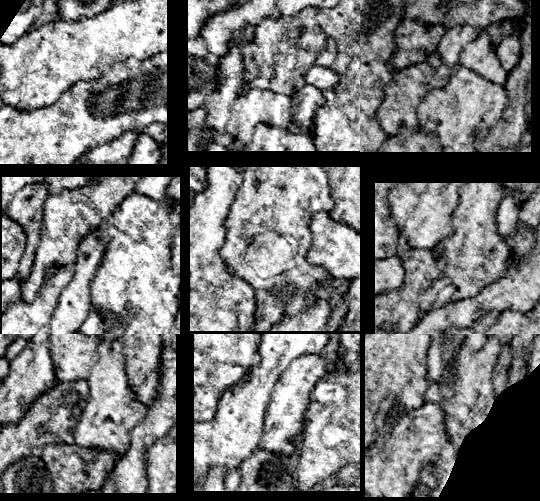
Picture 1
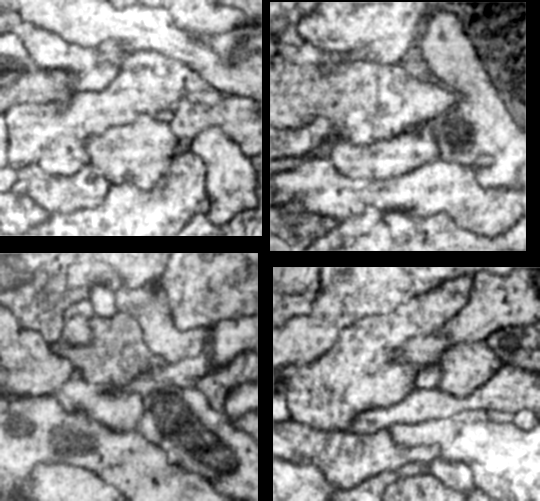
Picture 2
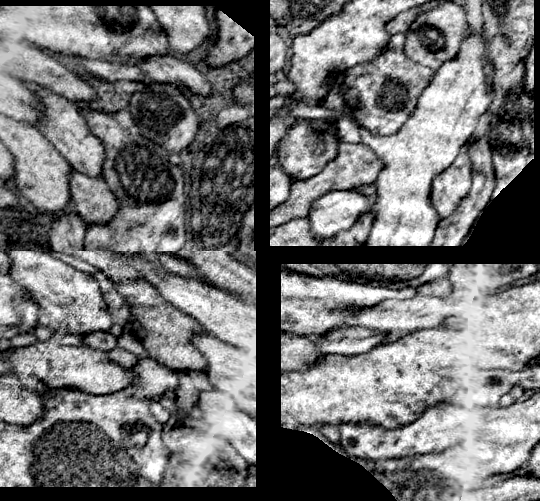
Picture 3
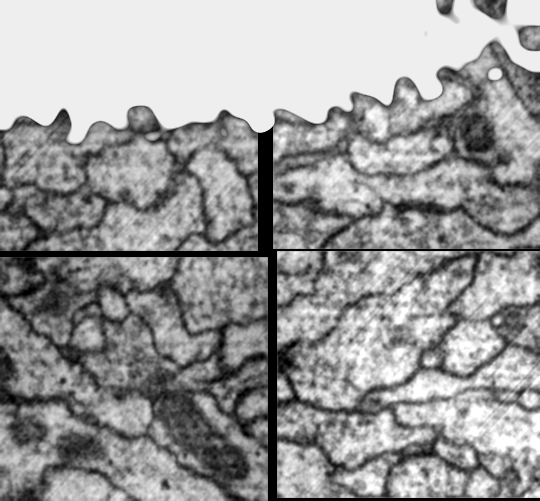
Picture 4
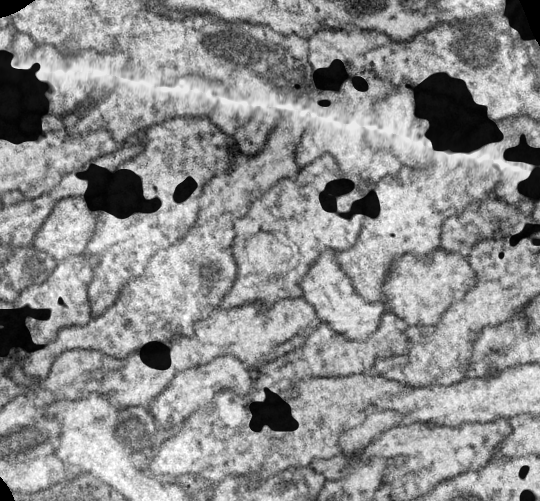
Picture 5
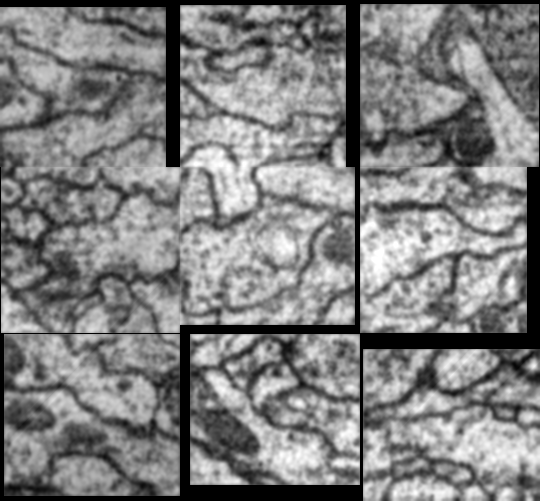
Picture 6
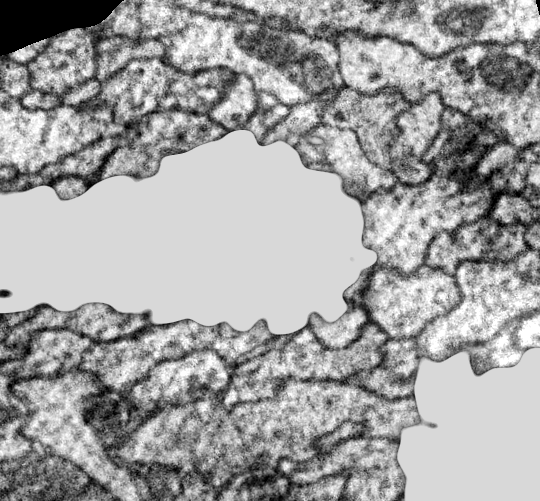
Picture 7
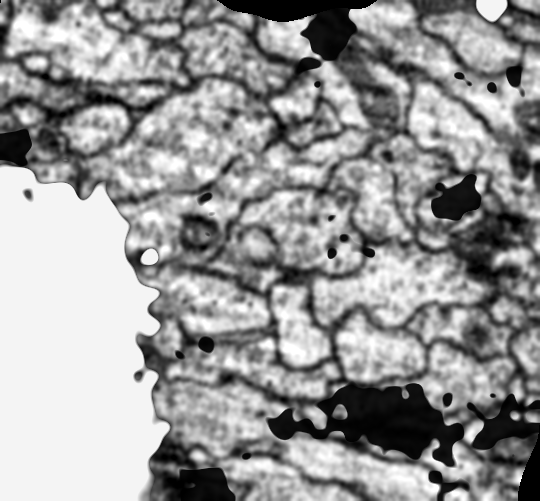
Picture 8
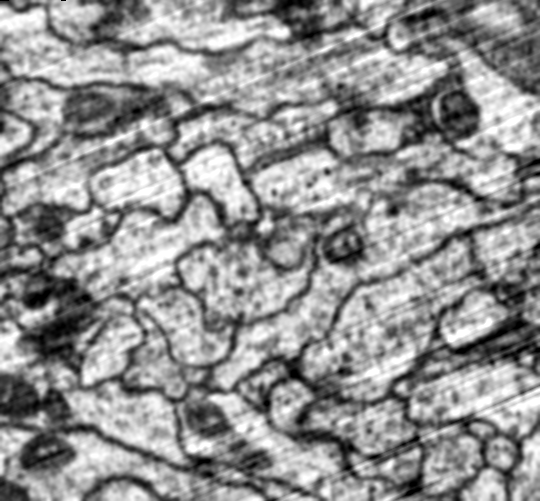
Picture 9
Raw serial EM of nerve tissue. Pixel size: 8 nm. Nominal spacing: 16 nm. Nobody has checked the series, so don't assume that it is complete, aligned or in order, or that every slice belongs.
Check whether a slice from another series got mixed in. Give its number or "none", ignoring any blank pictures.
3

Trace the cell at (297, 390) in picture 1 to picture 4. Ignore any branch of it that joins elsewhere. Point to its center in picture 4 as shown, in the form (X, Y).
(404, 155)

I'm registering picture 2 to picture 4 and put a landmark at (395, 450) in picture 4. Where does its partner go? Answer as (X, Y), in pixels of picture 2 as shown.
(391, 470)

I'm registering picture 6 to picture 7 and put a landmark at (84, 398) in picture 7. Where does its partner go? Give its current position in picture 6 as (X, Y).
(487, 163)

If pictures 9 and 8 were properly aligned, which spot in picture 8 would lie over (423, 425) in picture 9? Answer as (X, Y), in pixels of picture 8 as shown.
(173, 39)

